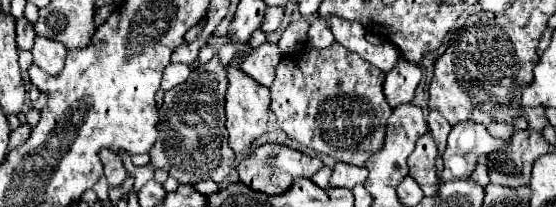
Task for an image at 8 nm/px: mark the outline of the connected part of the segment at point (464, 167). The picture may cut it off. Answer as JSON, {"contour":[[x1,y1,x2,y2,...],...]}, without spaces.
{"contour":[[460,122,452,126,452,132,448,134,448,146,442,156,444,170,438,176,438,184,468,178,482,154,505,148,511,139,512,136,507,140,494,138,482,124,476,122]]}

